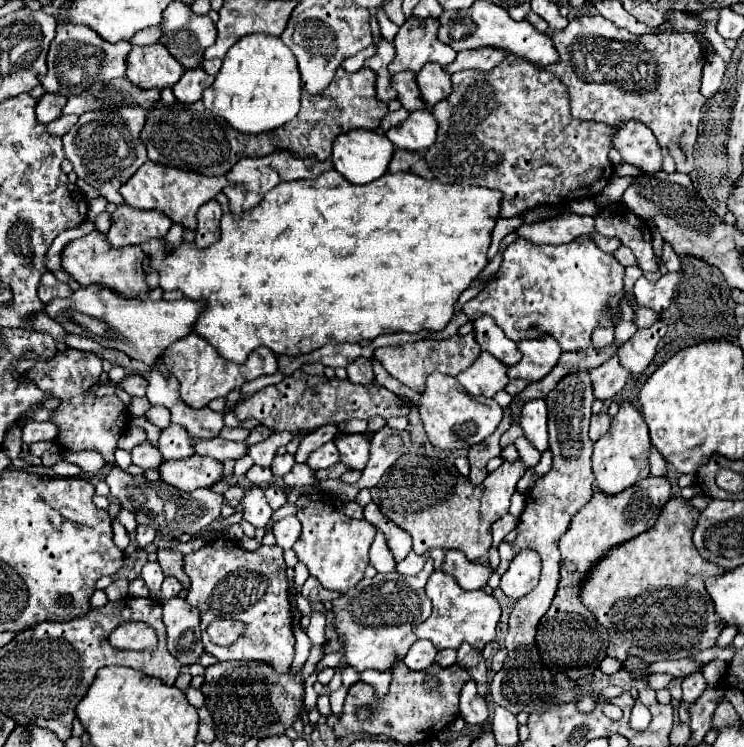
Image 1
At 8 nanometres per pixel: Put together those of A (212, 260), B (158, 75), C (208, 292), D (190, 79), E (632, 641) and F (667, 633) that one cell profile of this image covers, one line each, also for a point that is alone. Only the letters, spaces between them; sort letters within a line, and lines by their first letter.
A C
B
D
E F

